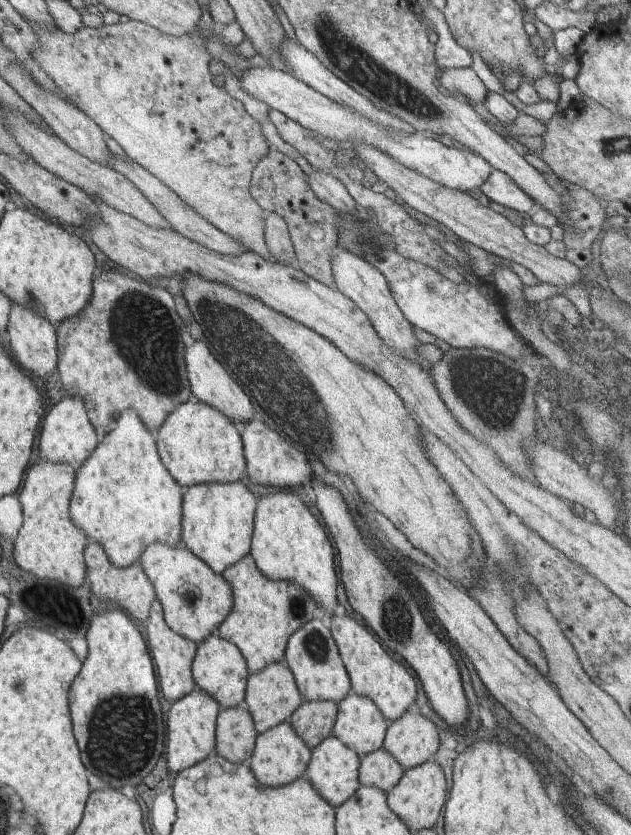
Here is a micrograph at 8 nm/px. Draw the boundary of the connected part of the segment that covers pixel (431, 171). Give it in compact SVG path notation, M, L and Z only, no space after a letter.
M274 67L248 68L239 76L240 86L252 98L265 102L269 108L280 110L290 120L295 120L302 127L316 131L323 137L342 140L352 140L359 144L370 143L381 151L388 153L392 158L400 161L404 166L431 178L447 189L470 192L481 188L482 184L493 171L493 166L479 154L470 149L447 147L436 139L436 136L420 132L400 133L392 128L385 129L382 125L369 118L356 114L352 109L342 106L327 96L320 94L305 82L297 79L290 72L275 69Z

